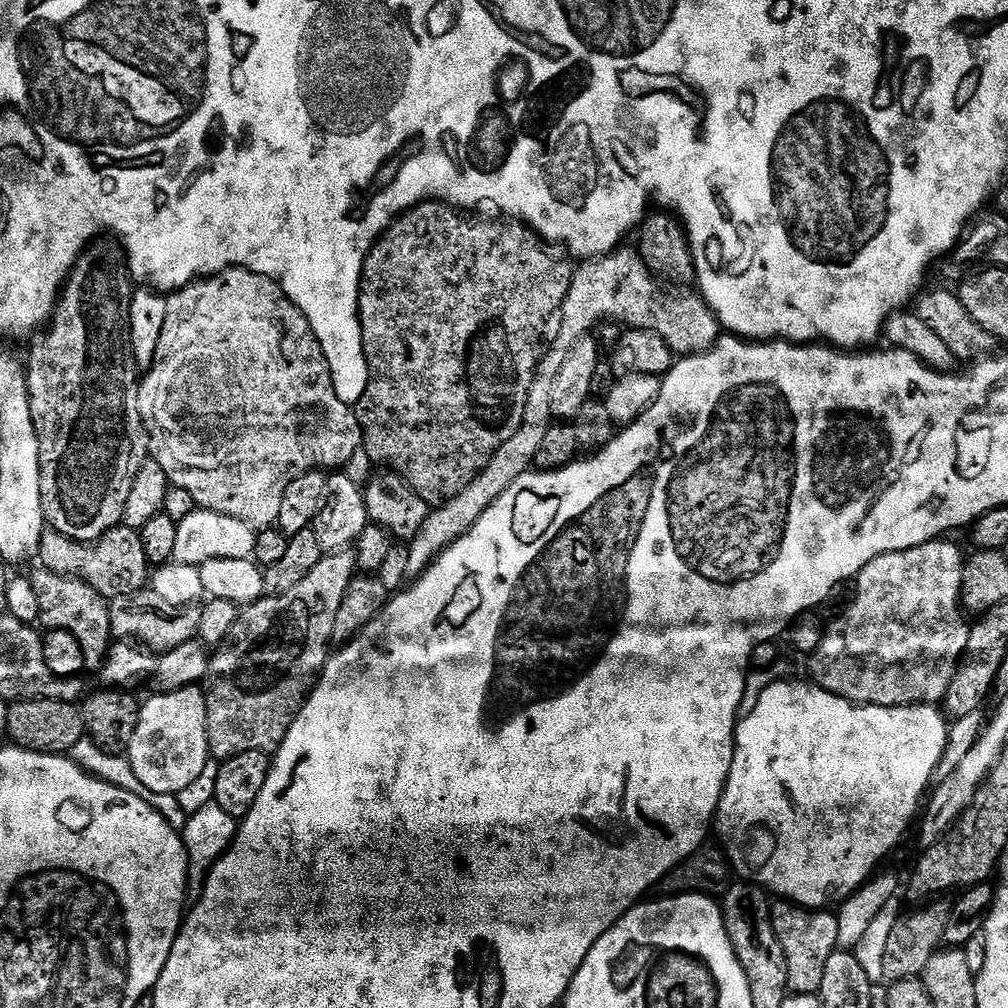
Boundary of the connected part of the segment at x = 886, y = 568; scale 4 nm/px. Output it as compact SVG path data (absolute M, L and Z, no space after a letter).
M937 538L926 542L922 546L914 546L910 550L887 552L870 561L856 575L854 595L851 604L848 605L848 609L841 616L835 617L825 627L822 646L818 646L818 650L812 652L810 657L810 663L812 663L811 679L819 684L820 687L826 689L830 694L846 698L849 702L857 706L873 704L879 708L903 708L910 704L939 705L943 701L946 690L950 690L950 682L954 678L957 668L960 666L960 661L964 659L964 651L966 650L966 642L968 641L970 620L960 603L965 559L965 553L960 553L958 545L951 544L948 538Z

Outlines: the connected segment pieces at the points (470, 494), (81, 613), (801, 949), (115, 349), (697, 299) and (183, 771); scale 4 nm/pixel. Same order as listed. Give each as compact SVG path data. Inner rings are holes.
M545 355L541 359L537 369L534 382L530 386L530 394L526 402L526 414L520 429L510 438L510 442L502 442L502 446L490 458L490 462L470 482L470 486L462 489L457 496L450 501L433 507L428 513L426 522L422 522L422 530L407 545L408 568L412 574L419 574L452 543L454 531L452 532L452 520L460 527L460 530L467 530L483 514L489 506L520 477L523 472L529 471L534 465L534 454L538 454L538 446L546 430L552 427L554 417L551 412L550 390L554 386L555 376L559 372L561 357Z
M39 566L33 568L30 579L38 598L39 627L44 630L66 630L74 634L84 651L85 665L103 665L104 657L108 655L108 646L114 640L110 626L109 601L98 594L94 586L90 586L85 580L79 580L77 576L54 574Z
M777 899L771 905L772 922L778 941L785 951L789 966L788 987L801 996L814 996L822 986L822 974L826 971L826 961L837 950L838 916L835 911L819 908L806 908L791 900ZM831 911L831 912L828 912Z
M93 242L81 252L76 260L76 267L69 272L63 288L60 289L56 307L52 309L50 323L47 325L46 331L40 334L45 334L45 336L37 335L35 337L35 339L37 338L36 345L33 346L28 360L26 356L30 414L34 418L34 430L38 434L38 462L40 463L40 489L42 490L44 522L53 532L61 532L72 540L85 542L100 539L102 534L106 534L123 521L130 486L134 486L134 478L138 474L138 470L150 456L148 432L144 429L144 419L140 413L138 369L135 360L132 359L132 350L128 346L128 323L130 322L130 302L134 291L134 281L128 271L124 250L119 243L100 243L104 242Z
M621 246L596 260L585 260L580 268L573 271L572 285L562 311L566 319L576 320L576 332L588 334L599 320L617 320L629 329L660 335L673 354L696 356L699 352L712 351L722 335L722 329L704 297L692 290L663 288L664 284L644 264L637 249L628 247Z
M193 686L153 695L148 701L145 699L141 703L140 721L126 755L130 766L134 766L134 774L138 774L138 782L142 782L142 786L149 788L152 794L184 794L210 765L204 694L199 687Z

